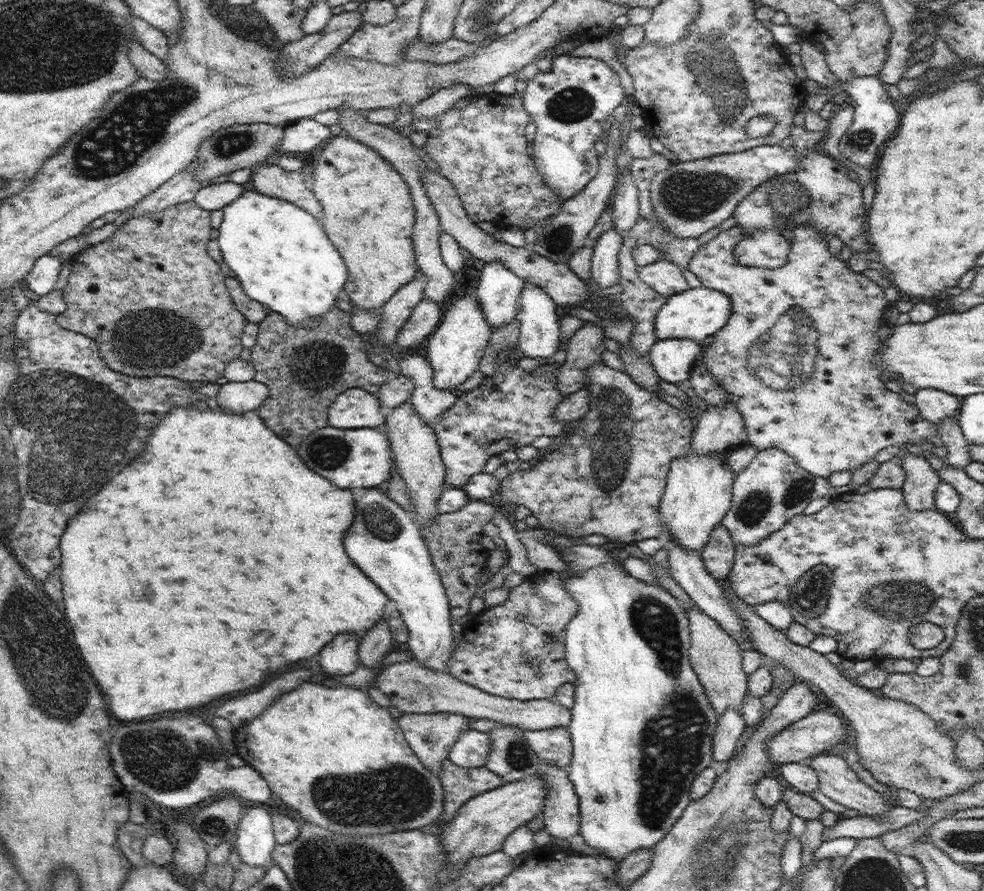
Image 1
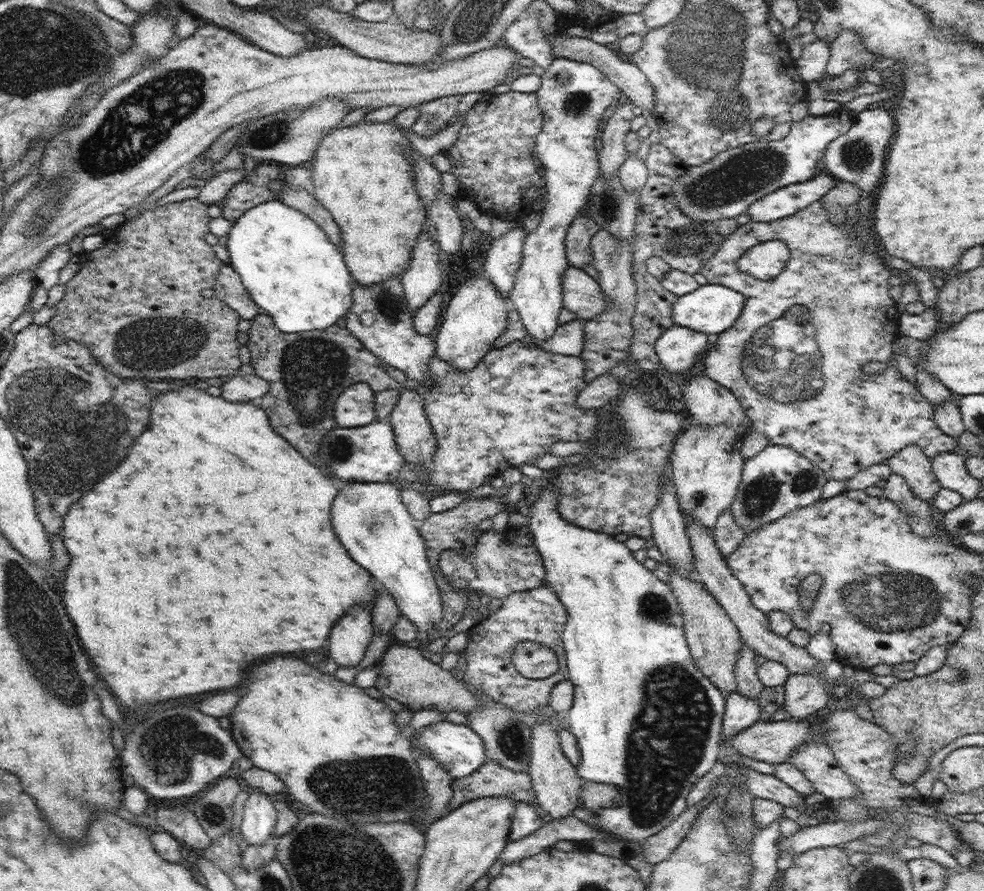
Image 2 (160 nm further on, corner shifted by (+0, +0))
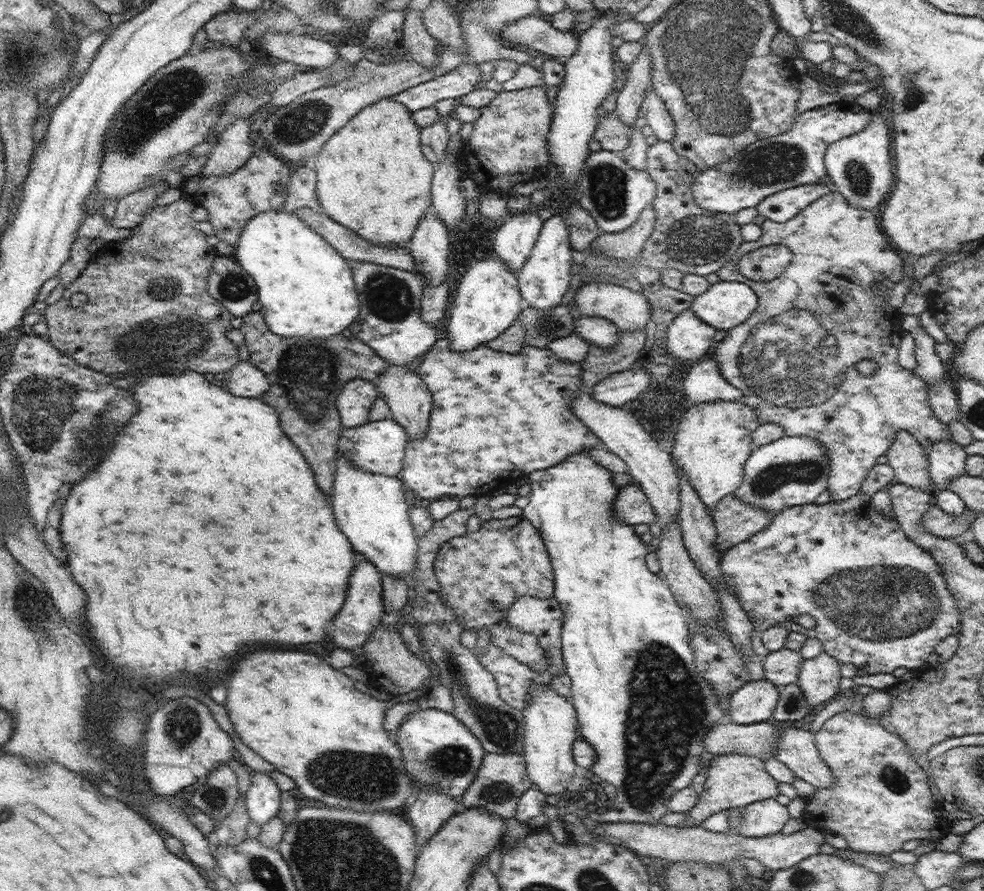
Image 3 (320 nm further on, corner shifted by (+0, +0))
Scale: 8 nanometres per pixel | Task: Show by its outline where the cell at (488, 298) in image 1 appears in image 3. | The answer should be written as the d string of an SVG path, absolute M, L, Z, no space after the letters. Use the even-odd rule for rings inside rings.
M515 212L504 220L494 238L494 252L510 272L518 274L536 245L545 220L538 213Z

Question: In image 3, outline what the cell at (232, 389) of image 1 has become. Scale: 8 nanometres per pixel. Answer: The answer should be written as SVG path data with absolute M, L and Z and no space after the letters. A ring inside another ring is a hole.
M239 359L239 363L233 367L223 383L231 395L261 398L270 388L264 372L255 368L249 360Z

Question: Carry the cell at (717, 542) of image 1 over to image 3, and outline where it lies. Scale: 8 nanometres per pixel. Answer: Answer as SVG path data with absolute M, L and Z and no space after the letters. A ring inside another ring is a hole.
M733 494L726 495L712 509L711 516L716 527L716 547L724 552L728 548L750 540L762 532L773 520L763 508L743 503Z

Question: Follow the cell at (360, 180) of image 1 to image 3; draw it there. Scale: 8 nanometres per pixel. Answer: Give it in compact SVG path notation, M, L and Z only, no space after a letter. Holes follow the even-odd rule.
M392 97L381 98L378 102L366 106L359 110L342 128L339 128L323 145L320 152L312 159L312 166L317 174L316 194L321 206L326 210L326 214L340 222L346 228L352 228L352 231L358 232L360 238L382 248L400 248L406 246L412 240L418 223L426 212L431 208L431 182L433 179L434 165L423 155L421 151L421 127L419 127L412 118L411 111L401 102Z

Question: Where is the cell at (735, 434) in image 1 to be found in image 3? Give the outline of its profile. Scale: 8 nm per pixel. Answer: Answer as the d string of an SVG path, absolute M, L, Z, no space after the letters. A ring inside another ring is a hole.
M705 357L698 360L684 380L684 391L692 404L702 404L715 400L738 401L742 391L726 382L718 370L716 359Z

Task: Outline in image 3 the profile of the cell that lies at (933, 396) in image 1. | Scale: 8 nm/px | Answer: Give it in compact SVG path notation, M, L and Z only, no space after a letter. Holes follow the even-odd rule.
M903 315L902 328L910 332L915 340L915 357L917 367L914 374L920 376L927 386L938 384L945 380L944 364L936 355L936 341L918 322L918 316Z

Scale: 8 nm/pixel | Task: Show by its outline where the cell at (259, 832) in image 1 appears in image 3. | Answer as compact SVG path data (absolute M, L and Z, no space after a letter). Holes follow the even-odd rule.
M254 771L250 790L245 796L245 805L251 822L261 825L266 824L270 818L276 817L281 807L282 793L278 790L276 782L268 775L266 771Z

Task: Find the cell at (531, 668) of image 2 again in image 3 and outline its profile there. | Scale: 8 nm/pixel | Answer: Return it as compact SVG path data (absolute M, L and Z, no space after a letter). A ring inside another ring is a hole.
M512 516L512 518L482 521L479 530L466 531L463 535L445 542L439 548L434 564L435 575L440 585L439 595L454 610L455 618L464 629L475 628L478 631L481 628L487 628L491 642L521 662L527 670L540 672L549 667L549 660L545 656L538 637L532 633L522 632L519 628L511 627L504 614L504 609L514 604L514 601L521 596L535 596L542 600L554 596L555 574L551 558L541 534L529 520L523 516ZM494 604L499 604L502 609L495 609Z

